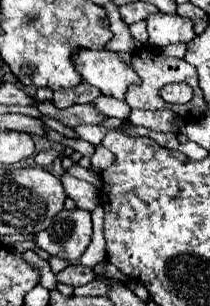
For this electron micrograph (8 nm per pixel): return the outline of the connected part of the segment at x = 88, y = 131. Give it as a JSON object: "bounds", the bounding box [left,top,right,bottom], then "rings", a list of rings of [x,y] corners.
{"bounds":[75,124,109,146],"rings":[[[85,124],[85,126],[77,126],[75,132],[79,134],[79,138],[87,140],[89,144],[99,146],[101,140],[103,140],[103,136],[109,132],[109,128],[105,128],[105,126],[89,126],[89,124]]]}

